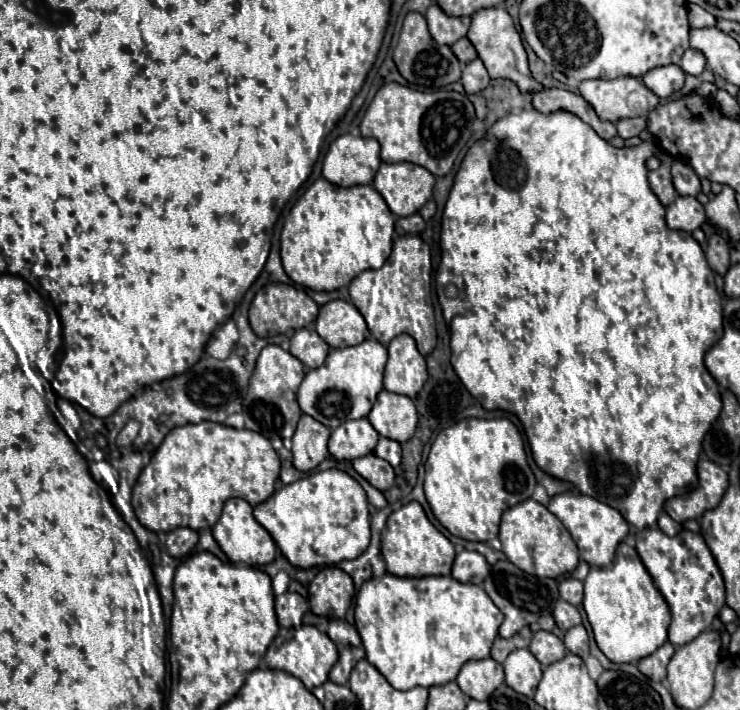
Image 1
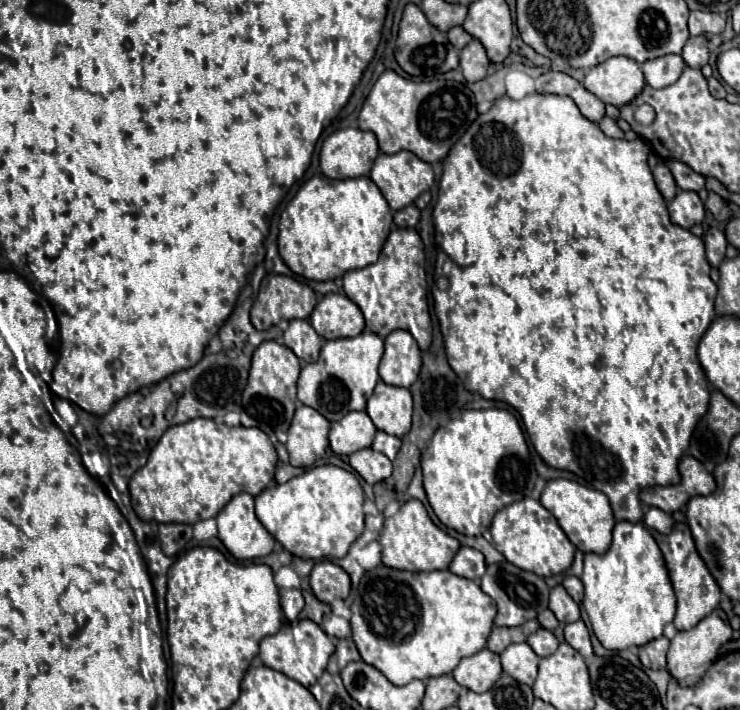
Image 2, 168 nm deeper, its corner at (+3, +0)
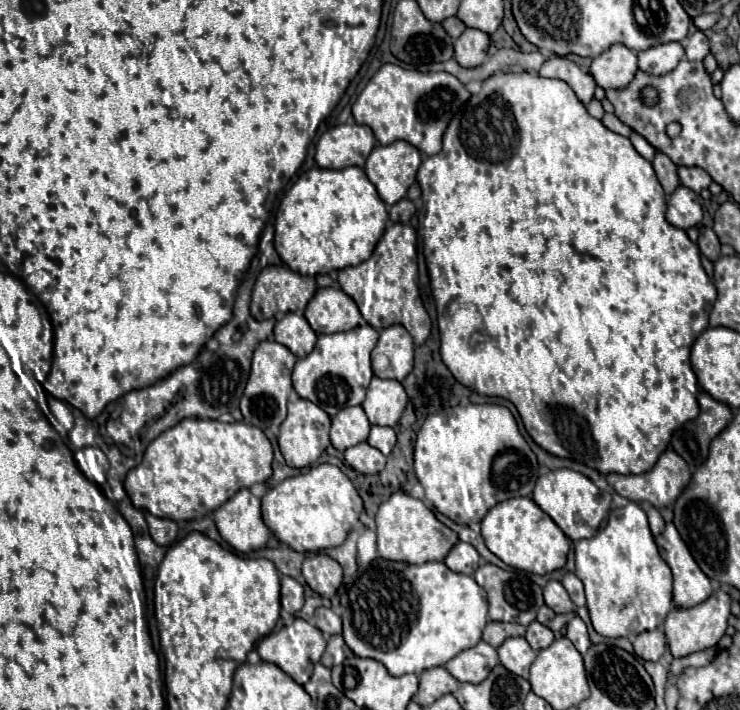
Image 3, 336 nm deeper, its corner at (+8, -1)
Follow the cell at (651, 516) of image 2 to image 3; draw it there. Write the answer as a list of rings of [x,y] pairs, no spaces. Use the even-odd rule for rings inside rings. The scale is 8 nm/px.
[[[651,508],[651,510],[647,512],[647,516],[649,516],[649,526],[651,526],[653,536],[659,536],[659,534],[663,532],[663,526],[665,526],[665,522],[663,522],[659,510],[657,510],[657,508]]]

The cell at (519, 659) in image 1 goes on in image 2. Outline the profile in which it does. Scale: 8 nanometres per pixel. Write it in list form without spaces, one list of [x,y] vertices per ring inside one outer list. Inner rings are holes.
[[[512,643],[502,655],[502,669],[506,675],[512,679],[524,683],[524,685],[534,685],[536,673],[538,673],[538,663],[540,657],[530,649],[528,643]]]

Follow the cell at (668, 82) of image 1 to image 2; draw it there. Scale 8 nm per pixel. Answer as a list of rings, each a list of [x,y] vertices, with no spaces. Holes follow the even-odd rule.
[[[664,55],[642,65],[642,73],[648,85],[654,89],[662,89],[664,85],[672,85],[678,81],[680,73],[684,71],[684,61],[680,55]]]

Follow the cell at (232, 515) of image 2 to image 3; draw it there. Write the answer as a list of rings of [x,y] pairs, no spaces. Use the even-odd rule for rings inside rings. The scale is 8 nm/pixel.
[[[247,488],[239,490],[215,510],[215,524],[223,540],[243,554],[263,548],[271,536],[261,516],[261,500]]]

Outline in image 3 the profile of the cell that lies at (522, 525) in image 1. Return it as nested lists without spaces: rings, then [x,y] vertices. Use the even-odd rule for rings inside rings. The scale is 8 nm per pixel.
[[[509,498],[493,506],[481,520],[481,534],[487,548],[507,566],[533,574],[549,574],[565,566],[569,554],[569,538],[531,498]]]

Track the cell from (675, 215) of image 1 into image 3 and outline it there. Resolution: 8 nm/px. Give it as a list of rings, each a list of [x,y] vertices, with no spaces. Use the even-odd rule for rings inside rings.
[[[679,186],[667,202],[667,220],[677,228],[691,228],[703,218],[701,198],[687,186]]]

